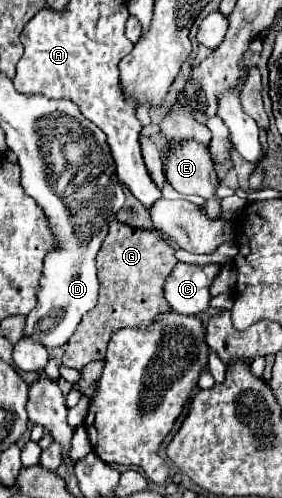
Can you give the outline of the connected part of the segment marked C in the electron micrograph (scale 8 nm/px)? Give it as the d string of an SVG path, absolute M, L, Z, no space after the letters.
M178 263L174 267L174 271L168 275L168 279L164 281L164 299L168 301L170 309L176 313L184 313L184 315L198 315L200 311L204 311L210 303L210 285L212 285L216 275L220 273L220 265L208 265L208 267L200 267L200 265L188 265L188 263Z

